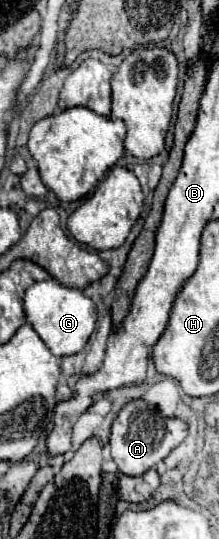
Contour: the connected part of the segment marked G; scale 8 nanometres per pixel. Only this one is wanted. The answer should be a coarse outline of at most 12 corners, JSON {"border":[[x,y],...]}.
{"border":[[57,279],[25,291],[25,319],[57,357],[83,351],[97,307]]}

